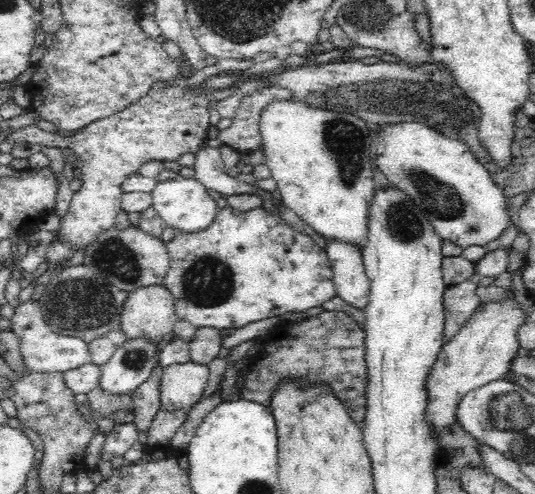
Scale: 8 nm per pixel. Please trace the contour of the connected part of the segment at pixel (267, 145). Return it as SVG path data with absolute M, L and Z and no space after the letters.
M294 98L294 100L274 100L268 104L268 107L263 110L262 118L259 124L260 134L262 137L262 149L264 157L266 157L266 166L271 170L271 177L277 182L277 189L281 192L281 201L291 208L304 222L308 223L319 236L326 238L334 238L340 242L353 244L360 251L364 249L368 242L368 210L372 205L374 198L374 178L372 177L372 168L369 167L372 151L368 148L368 125L364 119L361 119L356 113L349 112L334 112L333 110L321 110L321 108L313 108L308 102Z

